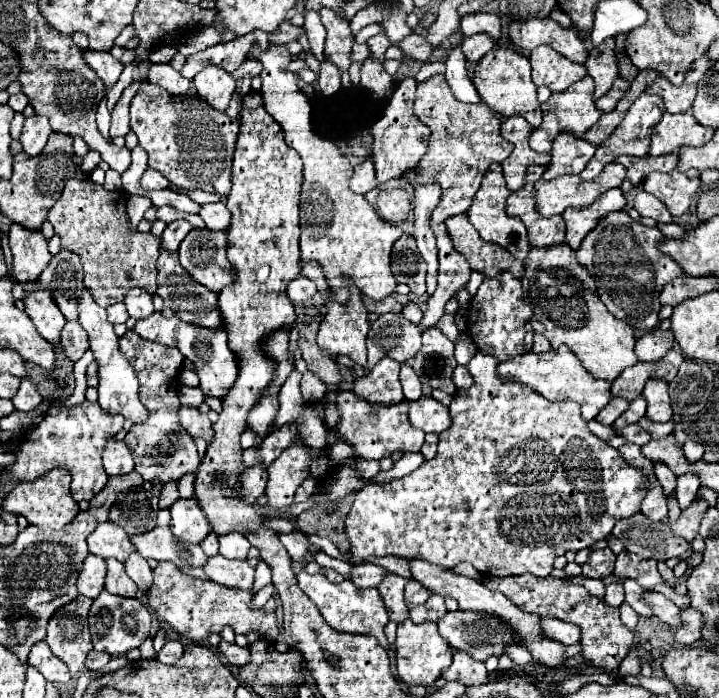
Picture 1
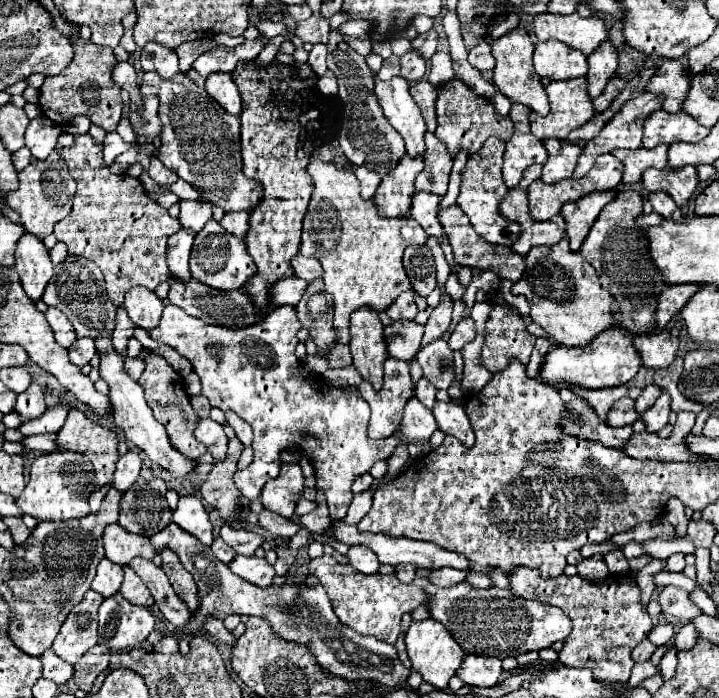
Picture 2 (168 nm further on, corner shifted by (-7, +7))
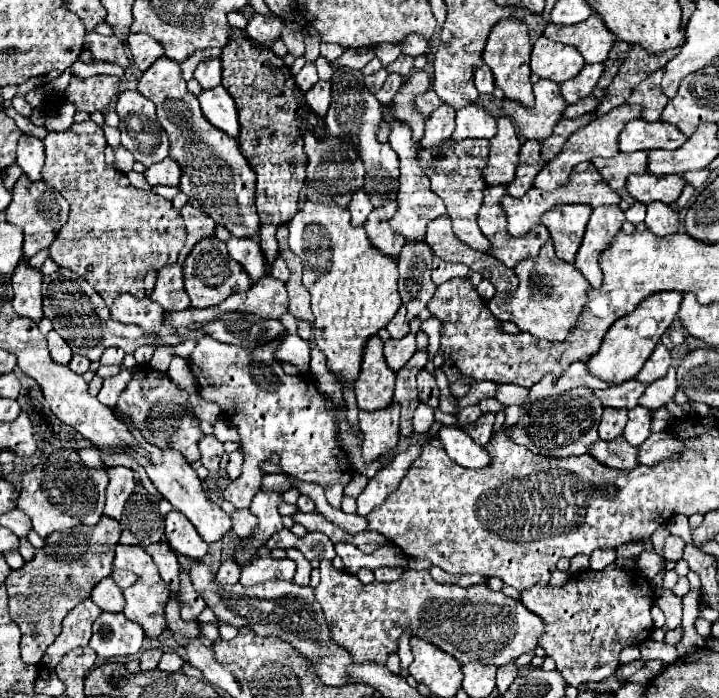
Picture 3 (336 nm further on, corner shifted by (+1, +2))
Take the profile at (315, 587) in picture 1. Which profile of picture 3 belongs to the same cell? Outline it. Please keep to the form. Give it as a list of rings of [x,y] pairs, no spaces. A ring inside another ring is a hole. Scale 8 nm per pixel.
[[[325,559],[321,561],[319,571],[321,571],[321,581],[315,587],[315,597],[323,607],[333,639],[337,639],[341,647],[347,647],[347,651],[353,653],[353,659],[357,661],[385,663],[387,655],[397,651],[399,635],[403,633],[405,627],[409,627],[421,639],[427,639],[429,643],[443,649],[445,653],[453,655],[461,665],[479,661],[479,663],[493,663],[501,667],[523,653],[531,653],[537,647],[539,637],[545,633],[545,623],[539,619],[539,615],[531,613],[521,601],[509,599],[503,593],[495,593],[485,585],[473,585],[473,587],[441,585],[433,581],[429,571],[413,571],[413,569],[407,569],[403,577],[393,583],[373,581],[369,585],[363,585],[355,575],[333,569],[333,565]]]

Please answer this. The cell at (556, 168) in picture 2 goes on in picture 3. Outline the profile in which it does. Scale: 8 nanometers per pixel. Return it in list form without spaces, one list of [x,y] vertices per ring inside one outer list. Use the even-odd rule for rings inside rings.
[[[537,139],[525,141],[521,147],[521,163],[517,167],[517,175],[513,183],[507,187],[507,195],[521,197],[529,189],[533,189],[533,181],[545,165],[547,161],[541,157],[541,143]]]

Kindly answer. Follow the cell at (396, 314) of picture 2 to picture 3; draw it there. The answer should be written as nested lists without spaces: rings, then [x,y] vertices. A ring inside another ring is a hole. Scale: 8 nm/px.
[[[401,305],[399,311],[397,311],[397,315],[389,321],[387,331],[389,331],[391,337],[405,337],[409,333],[409,321],[407,321],[405,313],[407,313],[407,309],[405,309],[405,305]]]

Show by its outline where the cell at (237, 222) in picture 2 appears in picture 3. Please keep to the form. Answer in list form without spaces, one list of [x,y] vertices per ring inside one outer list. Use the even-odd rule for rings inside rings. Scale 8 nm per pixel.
[[[231,235],[229,241],[227,241],[227,249],[229,249],[229,255],[239,261],[245,271],[249,273],[249,277],[253,281],[257,281],[259,277],[265,275],[265,261],[263,261],[263,255],[261,255],[261,249],[257,247],[257,239],[253,237],[235,237]]]

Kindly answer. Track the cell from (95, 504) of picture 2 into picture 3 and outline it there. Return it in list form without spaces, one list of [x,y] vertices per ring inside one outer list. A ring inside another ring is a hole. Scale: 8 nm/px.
[[[95,447],[81,449],[81,451],[79,451],[79,457],[81,457],[81,461],[83,461],[87,467],[91,467],[91,469],[103,469],[101,459],[99,459],[99,455],[97,455],[97,449],[95,449]]]

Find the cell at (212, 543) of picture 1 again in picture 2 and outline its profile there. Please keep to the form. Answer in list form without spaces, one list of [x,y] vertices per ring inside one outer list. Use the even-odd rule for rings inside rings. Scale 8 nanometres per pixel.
[[[217,538],[215,542],[213,542],[213,546],[211,546],[211,552],[215,554],[215,558],[217,560],[221,560],[223,564],[229,564],[237,554],[235,554],[235,550],[229,546],[229,544],[225,544],[221,538]]]

